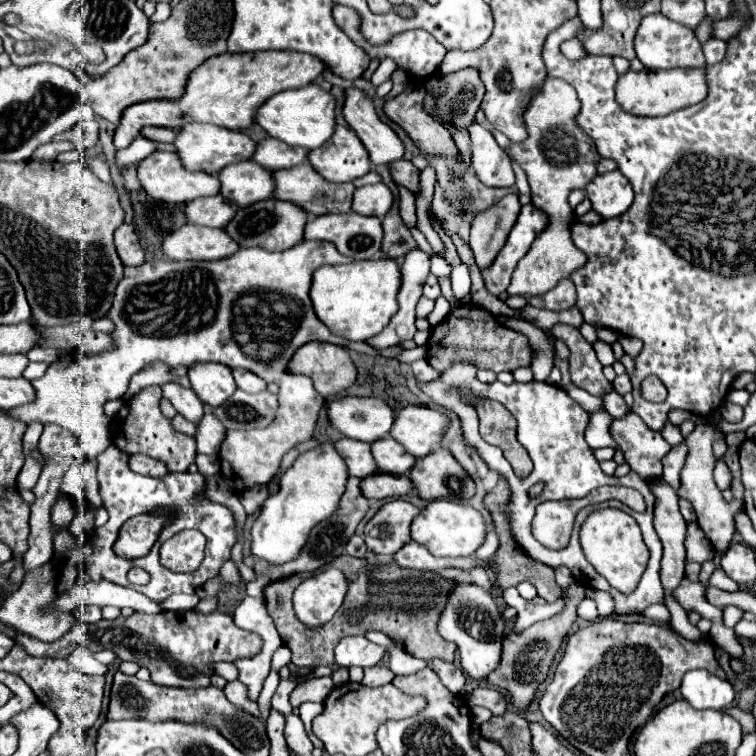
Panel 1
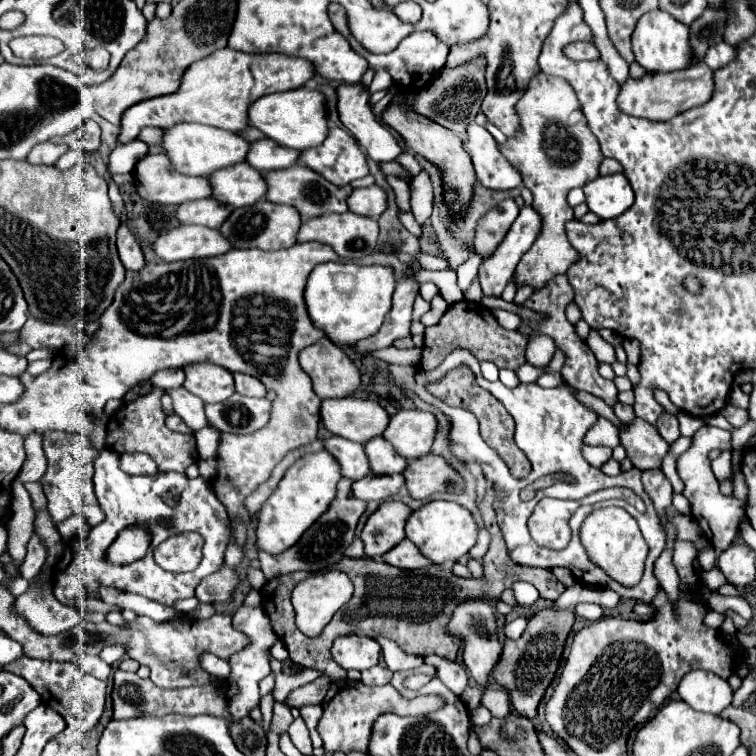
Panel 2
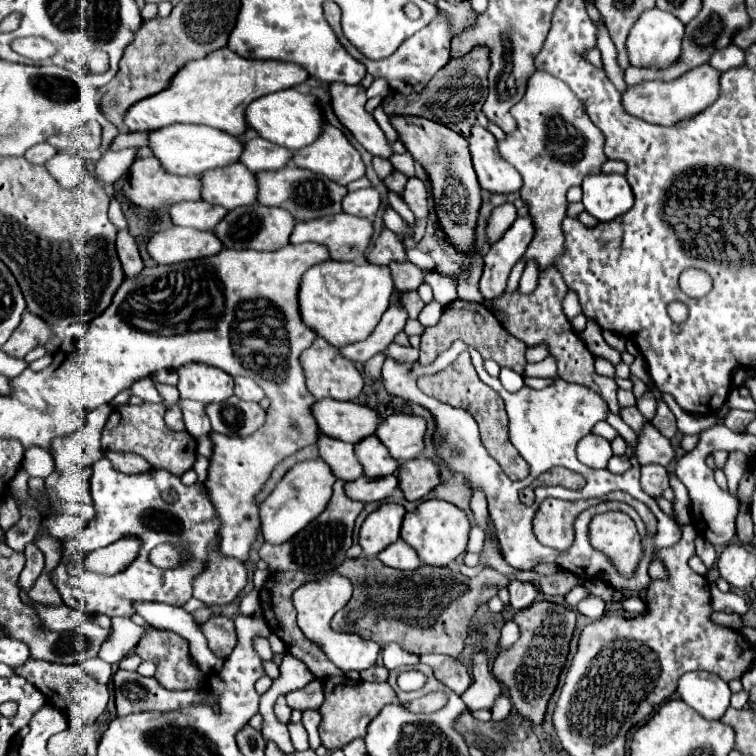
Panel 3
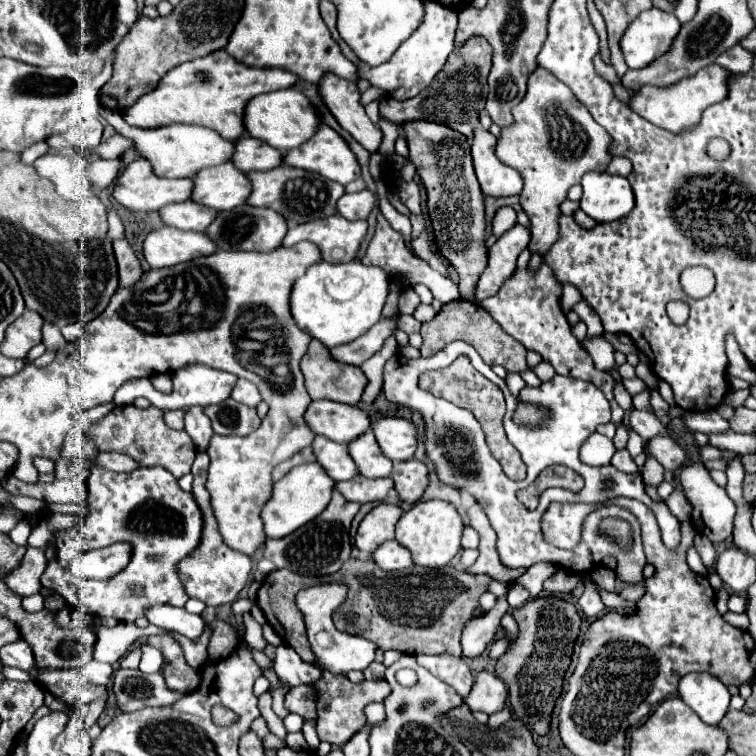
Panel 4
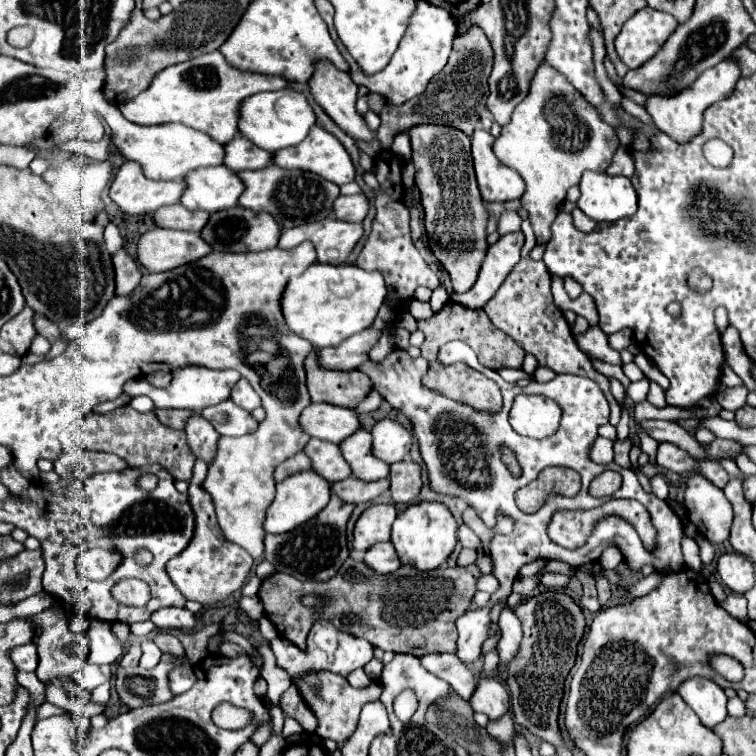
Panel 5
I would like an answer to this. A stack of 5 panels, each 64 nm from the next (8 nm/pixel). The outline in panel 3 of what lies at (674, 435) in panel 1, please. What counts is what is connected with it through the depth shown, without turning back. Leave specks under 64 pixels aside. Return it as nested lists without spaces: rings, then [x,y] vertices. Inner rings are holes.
[[[658,402],[658,412],[656,412],[652,424],[654,424],[666,438],[672,438],[672,436],[678,432],[678,428],[676,428],[676,418],[674,418],[674,414],[670,412],[670,408],[666,406],[666,402]]]

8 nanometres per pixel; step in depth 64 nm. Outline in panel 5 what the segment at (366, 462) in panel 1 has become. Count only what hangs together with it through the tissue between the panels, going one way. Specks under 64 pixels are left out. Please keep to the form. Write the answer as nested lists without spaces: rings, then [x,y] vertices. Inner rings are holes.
[[[312,438],[304,450],[312,458],[312,468],[320,476],[328,478],[330,482],[344,480],[352,474],[352,468],[344,460],[338,444],[332,444],[332,442],[326,442],[326,440],[320,440],[320,438]]]

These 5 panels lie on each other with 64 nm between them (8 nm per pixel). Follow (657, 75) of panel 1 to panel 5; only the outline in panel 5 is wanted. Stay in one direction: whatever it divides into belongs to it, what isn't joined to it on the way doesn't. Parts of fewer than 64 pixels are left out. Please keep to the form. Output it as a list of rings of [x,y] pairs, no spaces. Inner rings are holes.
[[[724,60],[724,62],[716,64],[714,68],[704,70],[690,86],[682,88],[680,92],[676,92],[672,96],[654,96],[654,94],[648,96],[644,108],[656,128],[660,128],[668,136],[672,136],[676,142],[688,142],[702,128],[702,112],[710,104],[728,98],[732,94],[732,88],[738,78],[740,78],[740,68],[734,62]]]

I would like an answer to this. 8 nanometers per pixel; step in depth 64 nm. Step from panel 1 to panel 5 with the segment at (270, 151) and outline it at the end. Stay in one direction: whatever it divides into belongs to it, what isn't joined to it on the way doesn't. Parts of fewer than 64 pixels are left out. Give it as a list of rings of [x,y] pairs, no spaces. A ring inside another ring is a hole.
[[[238,134],[232,142],[226,144],[224,164],[228,164],[228,168],[232,168],[234,172],[260,170],[260,168],[270,166],[272,158],[274,158],[272,152],[258,148],[256,144],[252,144],[250,140]]]

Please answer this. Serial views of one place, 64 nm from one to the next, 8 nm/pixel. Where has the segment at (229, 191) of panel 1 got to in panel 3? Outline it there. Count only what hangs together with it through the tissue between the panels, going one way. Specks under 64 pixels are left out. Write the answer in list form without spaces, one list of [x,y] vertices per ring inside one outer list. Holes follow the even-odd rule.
[[[242,162],[228,168],[216,168],[216,172],[204,172],[202,176],[202,200],[208,200],[210,204],[234,210],[238,206],[256,204],[256,194],[256,174]]]

